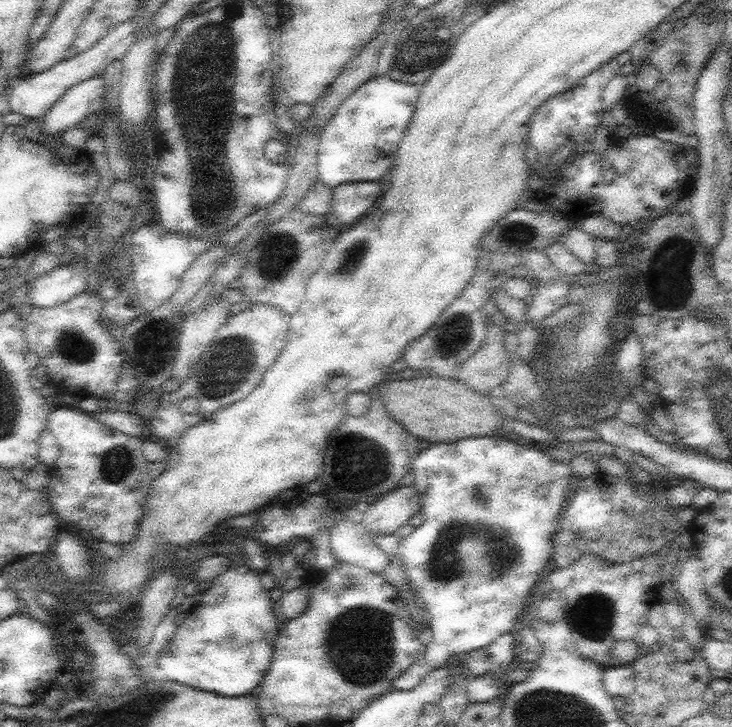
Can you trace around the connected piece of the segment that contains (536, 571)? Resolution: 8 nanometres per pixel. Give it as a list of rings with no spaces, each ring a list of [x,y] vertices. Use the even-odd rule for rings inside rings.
[[[509,435],[504,437],[483,436],[466,438],[456,442],[448,442],[448,444],[434,444],[430,446],[426,452],[421,452],[418,458],[414,460],[412,473],[415,475],[413,485],[417,488],[421,500],[421,513],[425,520],[422,525],[414,527],[412,533],[406,538],[398,534],[378,534],[374,536],[374,541],[386,555],[389,557],[400,558],[404,561],[405,578],[409,580],[411,590],[423,605],[427,615],[430,617],[429,624],[431,626],[433,640],[426,647],[424,658],[416,662],[414,666],[398,677],[396,682],[391,684],[391,690],[412,690],[412,687],[418,686],[420,681],[432,670],[446,665],[446,661],[453,655],[469,654],[472,651],[484,649],[491,645],[496,639],[502,637],[508,632],[514,631],[514,627],[519,623],[520,615],[523,614],[528,595],[535,589],[535,586],[542,580],[543,576],[552,565],[552,554],[554,548],[554,539],[559,531],[559,523],[566,507],[566,490],[568,484],[577,478],[572,472],[572,468],[564,462],[554,460],[552,454],[540,450],[534,446],[534,442],[512,441]]]

